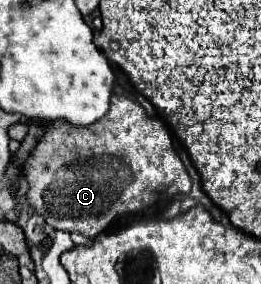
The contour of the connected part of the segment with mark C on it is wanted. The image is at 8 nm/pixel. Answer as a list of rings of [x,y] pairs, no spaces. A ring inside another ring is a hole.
[[[120,94],[110,98],[110,112],[90,126],[76,126],[66,120],[50,122],[44,138],[30,152],[24,174],[28,180],[26,196],[30,206],[56,230],[80,232],[88,238],[102,234],[116,218],[156,204],[164,194],[180,196],[190,192],[190,176],[174,152],[172,136],[164,120],[150,118],[138,102]]]

